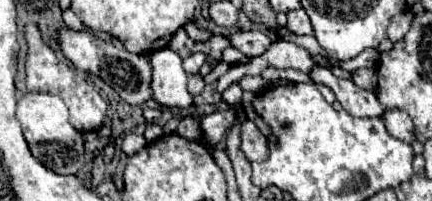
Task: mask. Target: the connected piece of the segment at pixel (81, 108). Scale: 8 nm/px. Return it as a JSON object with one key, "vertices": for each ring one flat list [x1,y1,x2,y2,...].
{"vertices":[[27,24,25,26,25,40,27,40,27,62,25,62,25,72,27,72,27,88,31,92,49,92,57,94,65,100,69,112,71,112,71,124,79,132,95,132,103,126,103,118,107,112,107,102,99,96,99,92,85,80,83,74,75,72,71,66,61,64,55,56,55,52,43,42,41,30,37,24]]}

